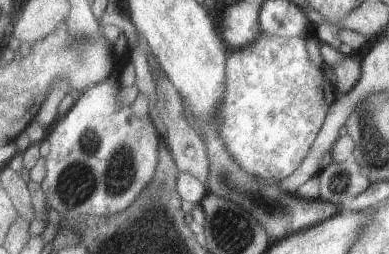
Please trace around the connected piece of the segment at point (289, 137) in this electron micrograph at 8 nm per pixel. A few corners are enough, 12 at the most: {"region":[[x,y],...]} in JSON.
{"region":[[301,37],[229,50],[219,136],[281,181],[339,97]]}

